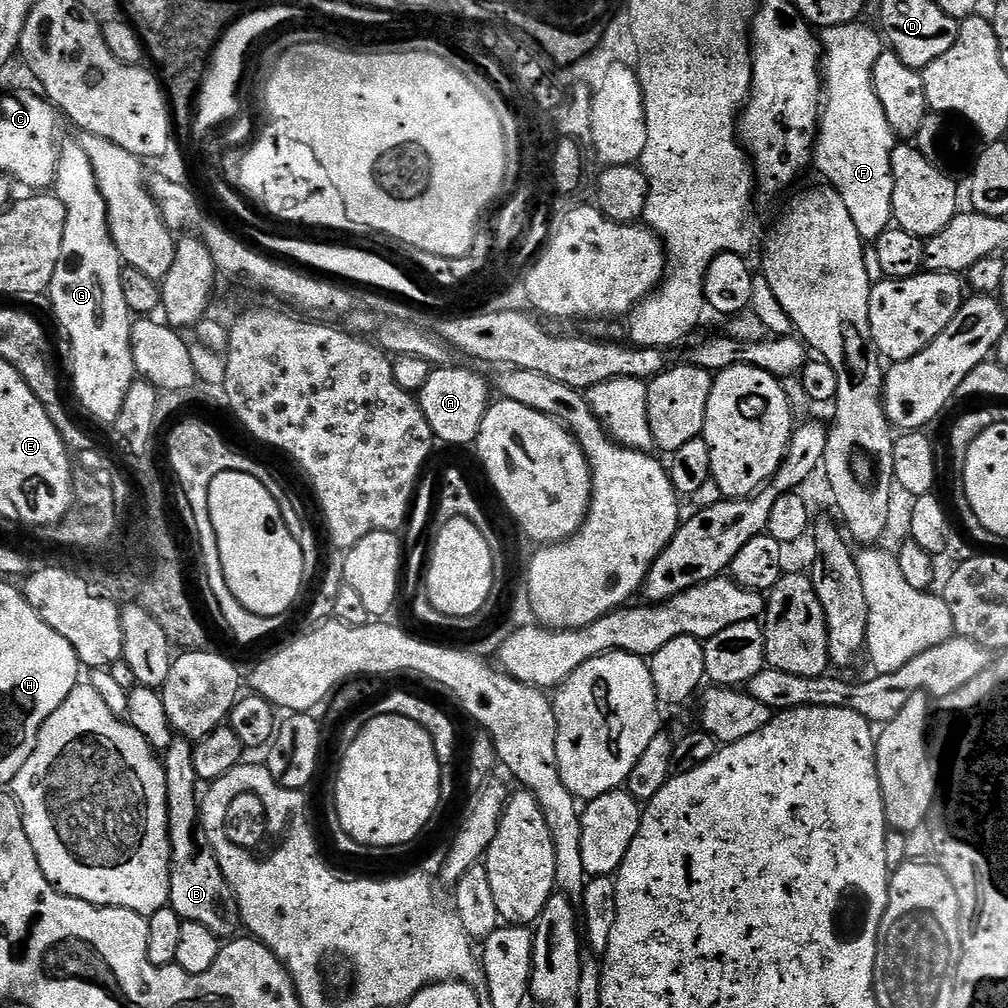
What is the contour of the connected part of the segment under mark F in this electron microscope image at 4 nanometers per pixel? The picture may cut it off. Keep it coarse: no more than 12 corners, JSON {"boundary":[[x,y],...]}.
{"boundary":[[875,27],[819,29],[814,168],[865,242],[893,223]]}

